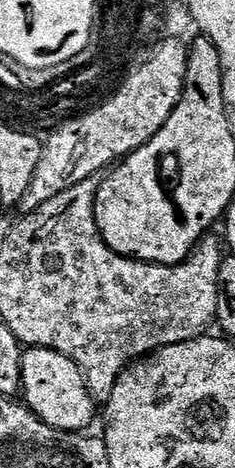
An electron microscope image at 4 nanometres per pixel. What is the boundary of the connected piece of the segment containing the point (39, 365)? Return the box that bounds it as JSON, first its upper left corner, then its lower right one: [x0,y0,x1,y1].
[22,346,97,433]

